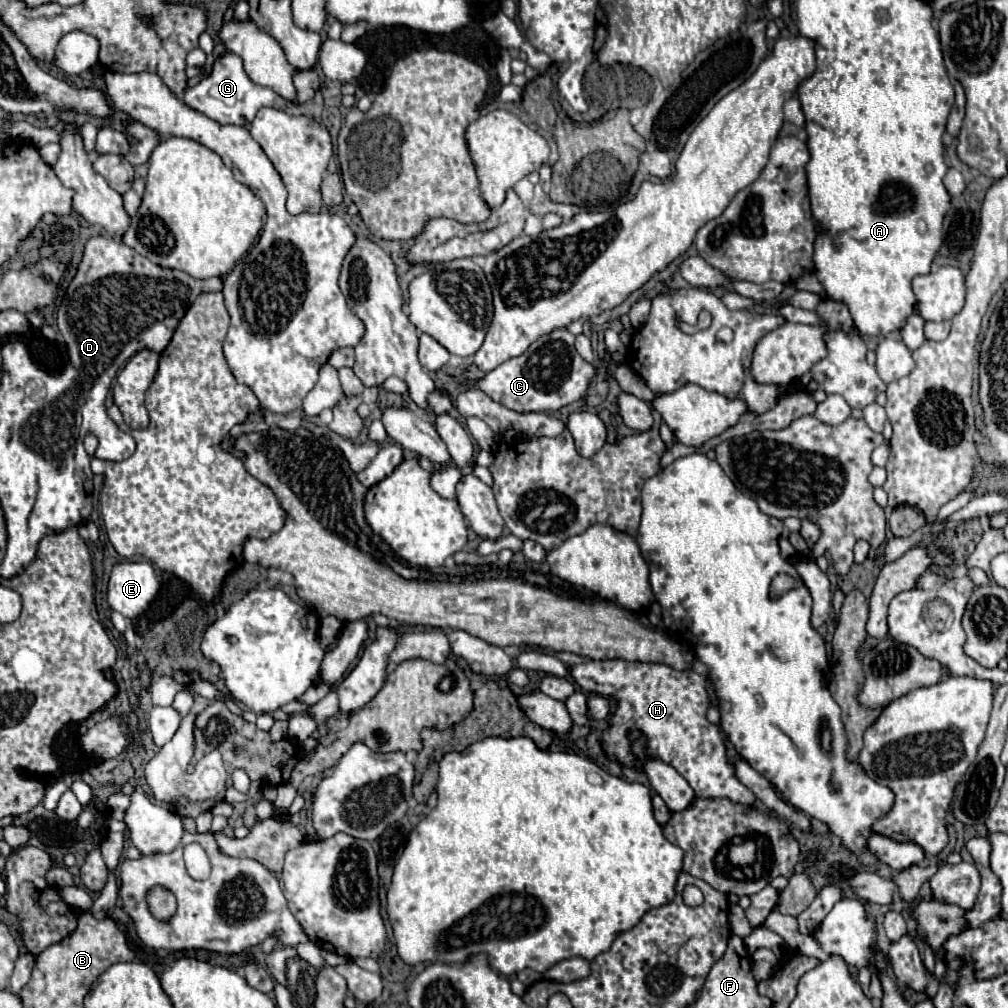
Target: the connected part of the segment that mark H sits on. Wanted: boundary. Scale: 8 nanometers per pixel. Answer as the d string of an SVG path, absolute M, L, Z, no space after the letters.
M611 659L581 663L571 669L571 675L581 689L615 697L619 701L619 707L613 713L613 725L603 739L605 751L611 759L627 765L639 763L631 753L627 739L627 731L637 727L647 735L649 755L673 765L697 797L727 797L735 803L741 801L743 805L755 803L755 795L739 783L733 765L727 763L719 727L705 719L709 707L705 689L709 687L709 679L705 665L695 661L691 669L677 671L659 663L629 663L623 659Z

